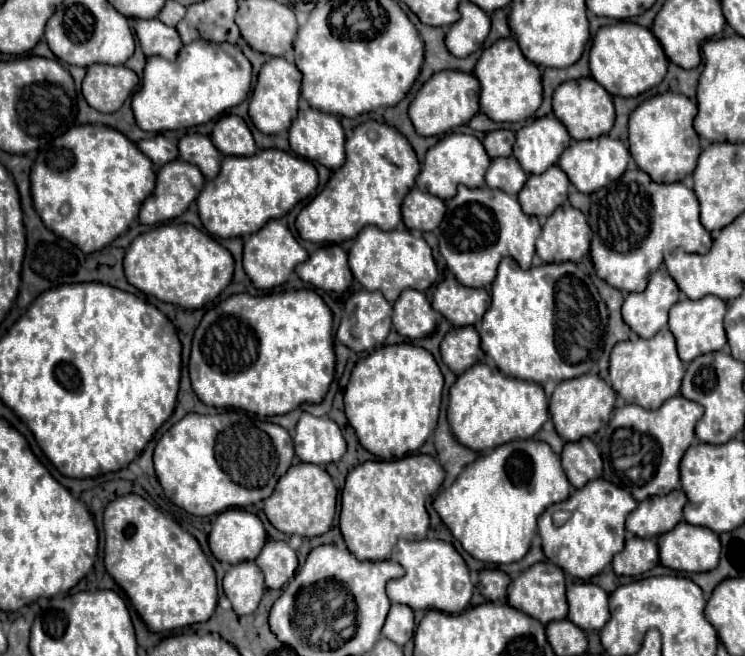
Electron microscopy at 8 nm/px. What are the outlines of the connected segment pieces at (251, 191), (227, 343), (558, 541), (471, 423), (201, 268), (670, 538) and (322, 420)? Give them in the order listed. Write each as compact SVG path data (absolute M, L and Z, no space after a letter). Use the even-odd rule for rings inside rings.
M264 149L258 151L252 157L224 157L222 167L216 179L208 181L198 195L198 213L202 219L202 225L218 237L246 237L250 233L256 233L268 219L278 219L286 215L298 201L312 195L318 187L318 173L314 165L306 159L292 157L286 151L280 149Z
M294 289L266 295L232 295L206 311L192 337L188 373L192 389L204 405L234 407L254 415L284 415L302 403L320 403L334 379L332 313L326 303L310 289Z
M594 479L584 489L578 489L570 499L552 505L542 517L538 519L538 533L542 539L544 555L570 573L576 579L590 579L598 575L616 553L622 551L624 545L624 521L630 511L636 509L636 501L626 493L624 489L618 489L614 483L604 479ZM554 511L570 511L572 517L566 525L554 527L552 525L552 513Z
M484 363L466 369L450 387L448 423L458 443L472 451L492 449L514 439L530 439L540 431L546 419L548 399L538 383L506 377Z
M190 223L160 225L138 235L124 257L124 275L130 285L164 303L180 305L184 309L200 309L208 301L214 301L230 283L232 273L234 261L230 251Z
M682 521L670 533L658 537L658 549L664 567L686 573L704 573L718 565L720 541L714 531Z
M302 413L296 425L294 451L304 463L328 465L340 461L346 453L346 441L340 427L330 417Z

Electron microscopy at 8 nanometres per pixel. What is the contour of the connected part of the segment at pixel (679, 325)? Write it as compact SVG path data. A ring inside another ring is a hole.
M706 295L698 301L682 299L670 309L668 327L670 327L672 335L676 337L676 349L684 363L690 363L690 361L694 361L694 357L700 357L704 353L720 351L726 345L724 313L726 313L726 303L714 295Z

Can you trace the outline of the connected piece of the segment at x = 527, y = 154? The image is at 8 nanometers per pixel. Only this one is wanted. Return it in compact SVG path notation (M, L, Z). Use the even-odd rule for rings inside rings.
M548 115L516 133L512 155L528 175L534 175L544 173L550 165L556 165L568 145L570 135L566 133L566 127L554 115Z

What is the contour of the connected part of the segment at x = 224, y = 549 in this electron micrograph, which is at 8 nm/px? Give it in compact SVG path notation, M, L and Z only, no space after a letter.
M228 509L212 523L208 545L218 561L242 563L254 561L266 543L262 521L244 509Z

